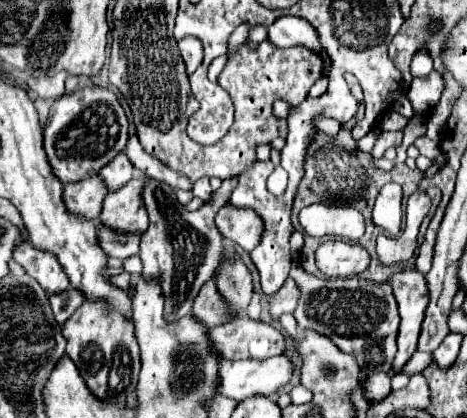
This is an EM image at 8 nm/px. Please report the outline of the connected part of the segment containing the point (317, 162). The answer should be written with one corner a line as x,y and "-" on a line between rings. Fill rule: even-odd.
318,131
314,135
314,141
308,145
308,151
306,151
306,173
300,181
300,187
296,191
296,201
294,201
294,207
292,207
292,223
296,225
298,229
298,213
302,207
306,205
312,205
312,203
348,203
350,207
358,209
364,219
366,219
366,233
364,233
364,243
368,253
372,255
372,261
376,263
376,269
368,269
364,273
366,279
372,279
372,281
388,281
394,273
398,273
400,265
394,265
394,267
386,267
378,261
378,255
376,255
376,235
380,233
380,227
374,225
372,221
372,207
374,207
374,201
382,189
382,185
386,183
400,183
402,191
404,191
404,199
402,199
402,205
406,205
408,197
412,193
418,191
418,185
422,181
422,173
416,169
416,171
408,171
404,167
394,167
392,171
382,171
382,169
376,169
372,163
364,165
358,161
358,155
360,155
360,149
356,143
338,143
334,137
326,137
322,131
-
372,181
372,185
370,185

